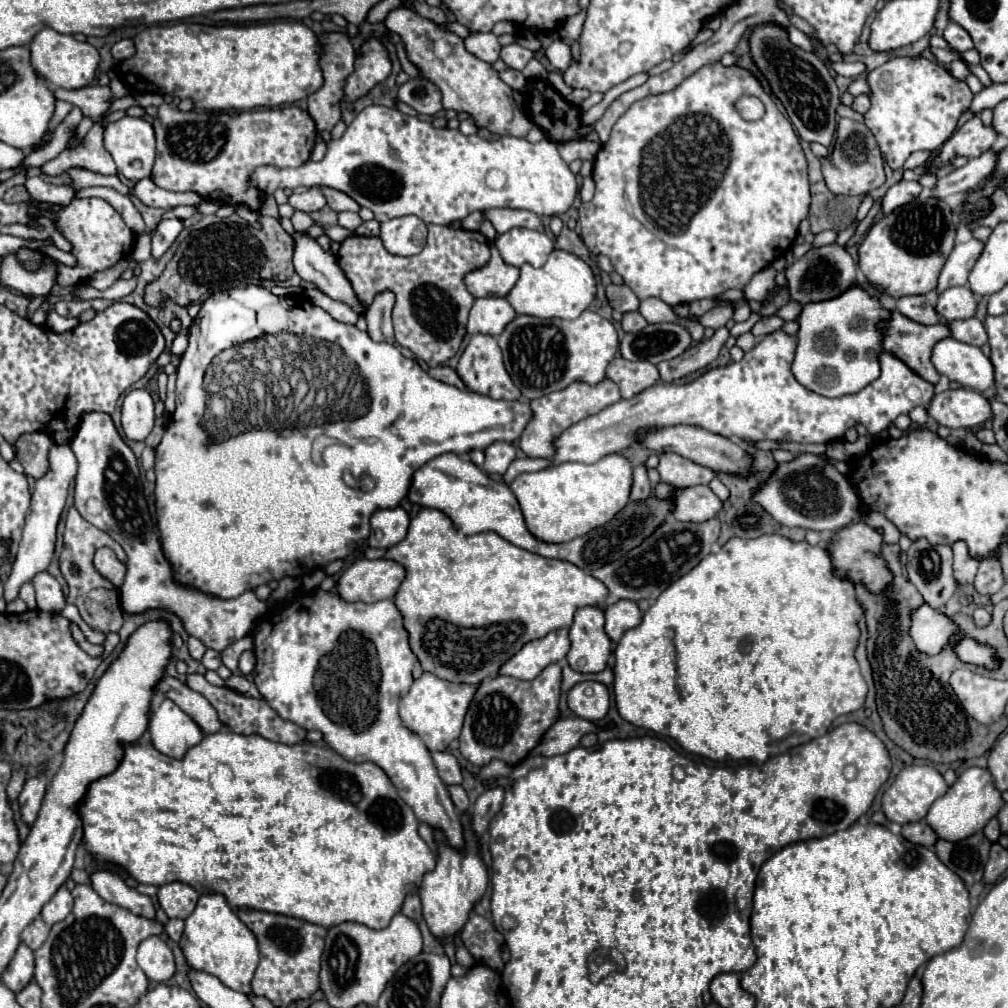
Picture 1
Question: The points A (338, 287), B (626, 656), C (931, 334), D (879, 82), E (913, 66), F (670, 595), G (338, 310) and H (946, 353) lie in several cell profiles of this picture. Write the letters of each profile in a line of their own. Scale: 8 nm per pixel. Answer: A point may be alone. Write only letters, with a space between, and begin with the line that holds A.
A
B F
C
D E
G
H

